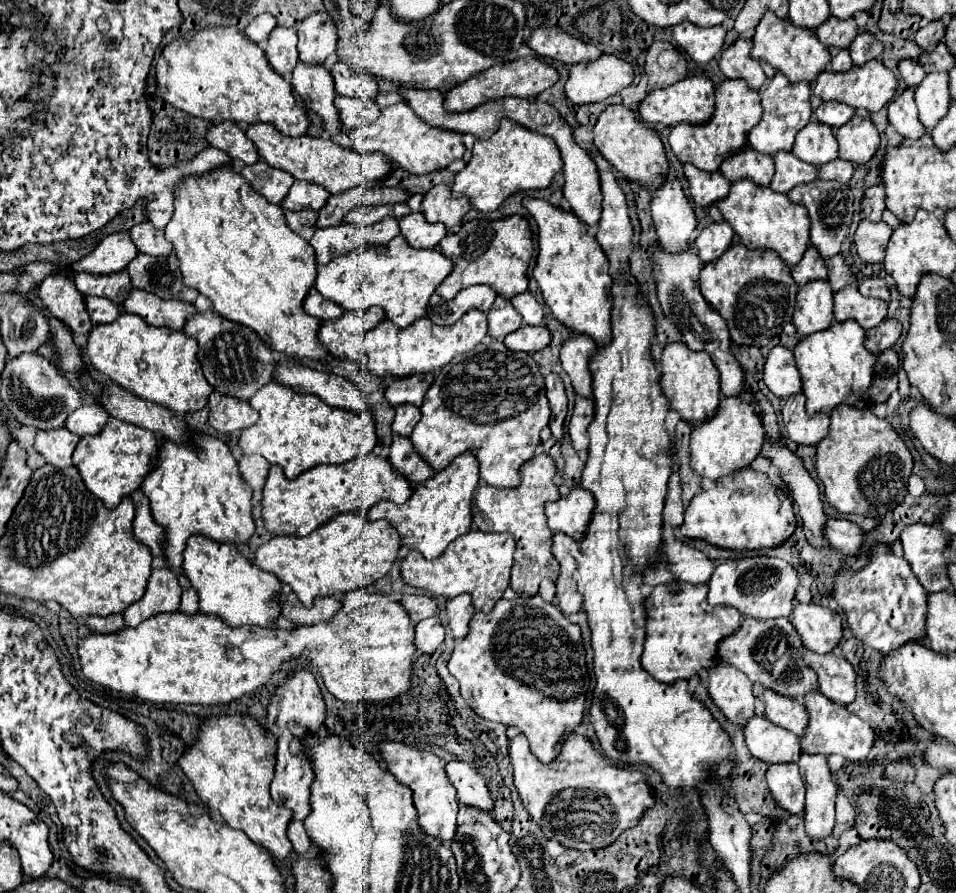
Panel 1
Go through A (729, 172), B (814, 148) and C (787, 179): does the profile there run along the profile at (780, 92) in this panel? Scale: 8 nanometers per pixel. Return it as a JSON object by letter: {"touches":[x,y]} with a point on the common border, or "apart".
{"A":{"touches":[759,151]},"B":{"touches":[797,133]},"C":{"touches":[782,150]}}

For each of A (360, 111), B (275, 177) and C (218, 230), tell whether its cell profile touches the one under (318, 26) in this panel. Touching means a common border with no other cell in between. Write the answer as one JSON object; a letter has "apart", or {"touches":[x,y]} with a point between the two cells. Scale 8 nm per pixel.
{"A":"apart","B":"apart","C":"apart"}

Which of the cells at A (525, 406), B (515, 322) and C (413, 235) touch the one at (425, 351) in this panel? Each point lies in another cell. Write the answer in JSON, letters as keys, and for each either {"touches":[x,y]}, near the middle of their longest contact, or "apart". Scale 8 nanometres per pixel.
{"A":{"touches":[458,355]},"B":{"touches":[486,323]},"C":"apart"}

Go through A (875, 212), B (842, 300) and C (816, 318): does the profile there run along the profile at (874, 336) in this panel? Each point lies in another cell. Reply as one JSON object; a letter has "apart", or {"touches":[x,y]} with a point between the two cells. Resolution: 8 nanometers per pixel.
{"A":"apart","B":{"touches":[877,325]},"C":"apart"}

